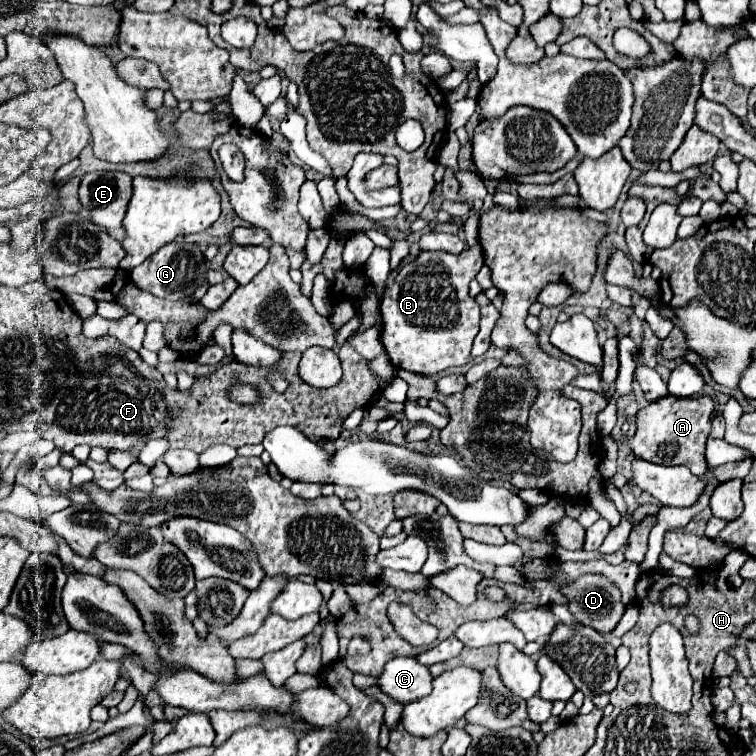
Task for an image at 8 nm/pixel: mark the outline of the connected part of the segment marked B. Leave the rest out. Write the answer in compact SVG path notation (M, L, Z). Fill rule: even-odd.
M474 245L460 255L424 251L412 263L390 271L380 301L380 339L396 369L432 377L448 367L466 365L470 361L472 341L478 333L480 307L468 295L468 285L482 265L482 249Z

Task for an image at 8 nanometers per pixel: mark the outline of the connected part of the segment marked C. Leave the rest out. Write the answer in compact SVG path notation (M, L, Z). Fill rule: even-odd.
M396 657L386 663L376 685L390 699L406 705L432 691L432 675L414 657Z

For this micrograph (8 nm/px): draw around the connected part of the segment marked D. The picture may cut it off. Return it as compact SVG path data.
M588 573L578 577L578 581L572 585L562 585L560 591L564 597L568 597L568 609L572 617L580 625L592 627L598 633L614 631L626 611L620 589L600 575Z

